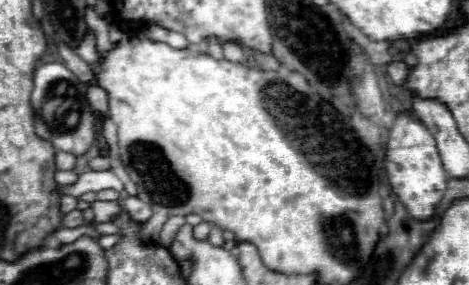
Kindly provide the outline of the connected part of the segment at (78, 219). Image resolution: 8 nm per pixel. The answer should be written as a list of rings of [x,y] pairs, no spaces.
[[[74,209],[74,211],[66,213],[64,219],[62,219],[62,225],[64,227],[80,227],[80,225],[84,225],[84,211]]]

